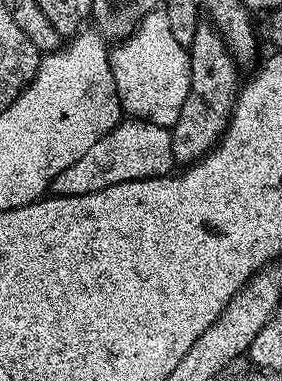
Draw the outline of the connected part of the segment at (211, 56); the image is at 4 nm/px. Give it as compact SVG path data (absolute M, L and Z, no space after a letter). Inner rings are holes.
M202 22L194 30L194 42L188 49L190 58L190 90L186 102L182 102L182 114L171 128L172 158L177 165L187 166L211 152L228 128L232 118L232 107L236 105L238 80L237 63L233 60L220 32L210 22Z

